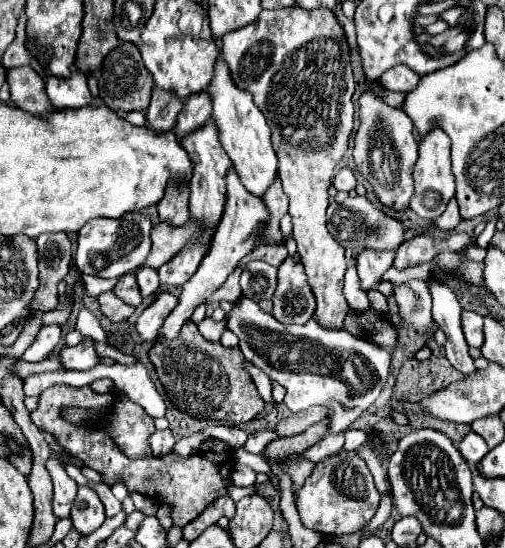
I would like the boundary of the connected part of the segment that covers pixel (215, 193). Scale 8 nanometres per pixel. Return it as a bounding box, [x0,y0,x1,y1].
[181,122,231,238]

